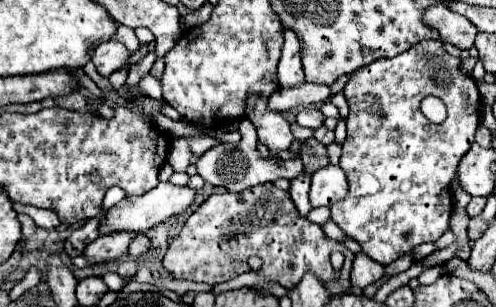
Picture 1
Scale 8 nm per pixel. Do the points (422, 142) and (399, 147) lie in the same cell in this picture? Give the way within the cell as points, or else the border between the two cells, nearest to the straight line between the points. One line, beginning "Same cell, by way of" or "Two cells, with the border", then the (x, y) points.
Same cell, by way of (410, 141)

